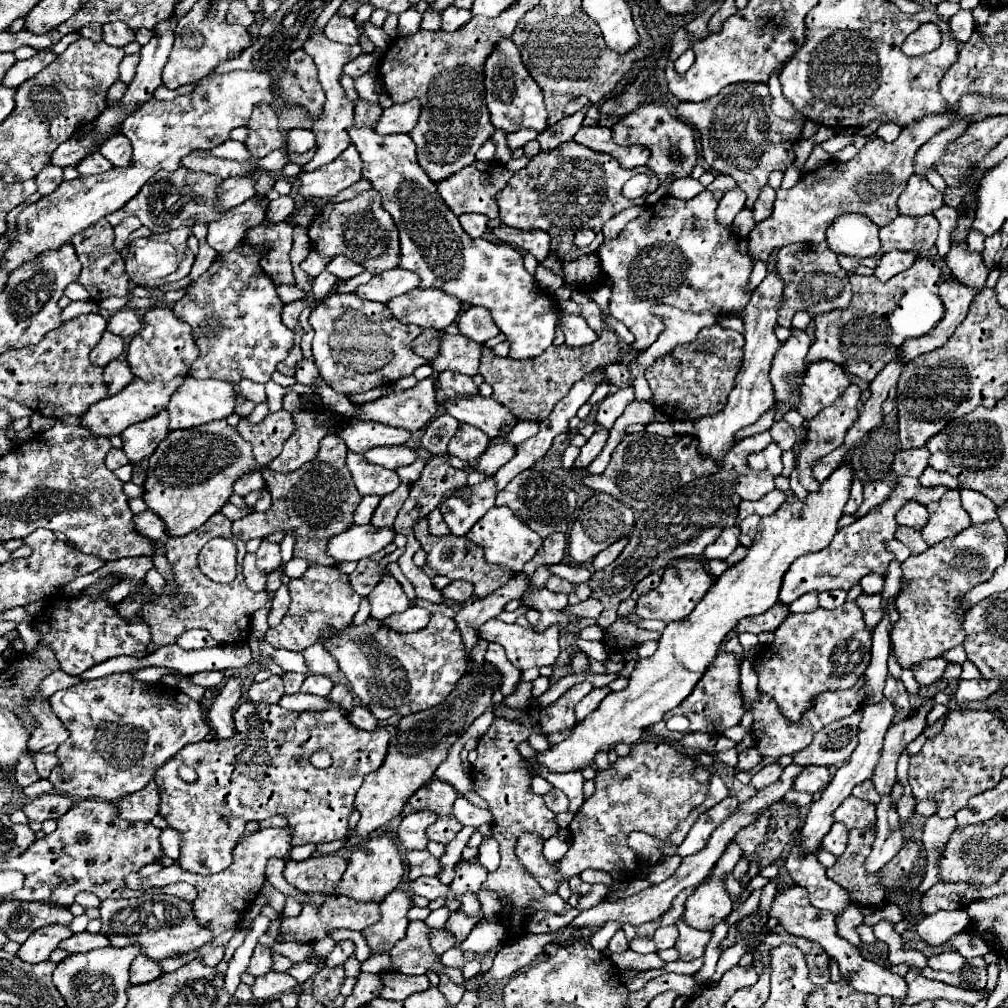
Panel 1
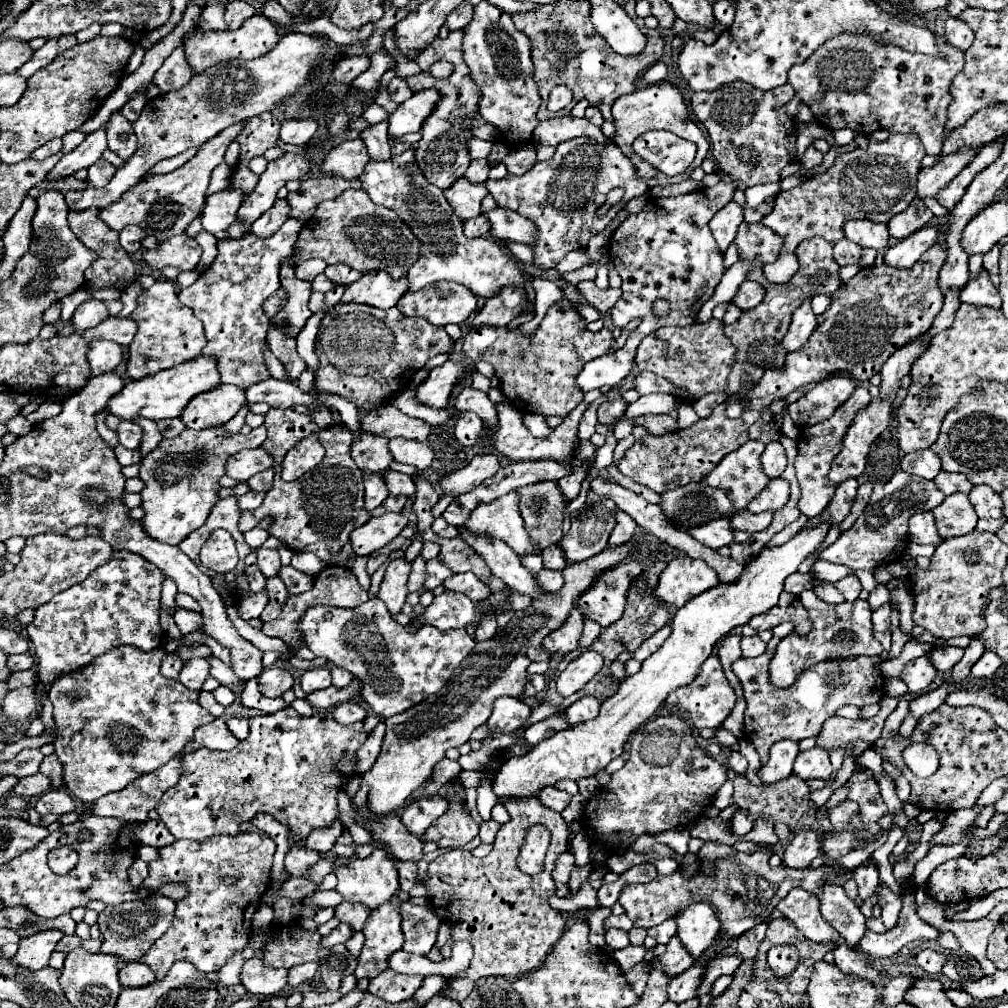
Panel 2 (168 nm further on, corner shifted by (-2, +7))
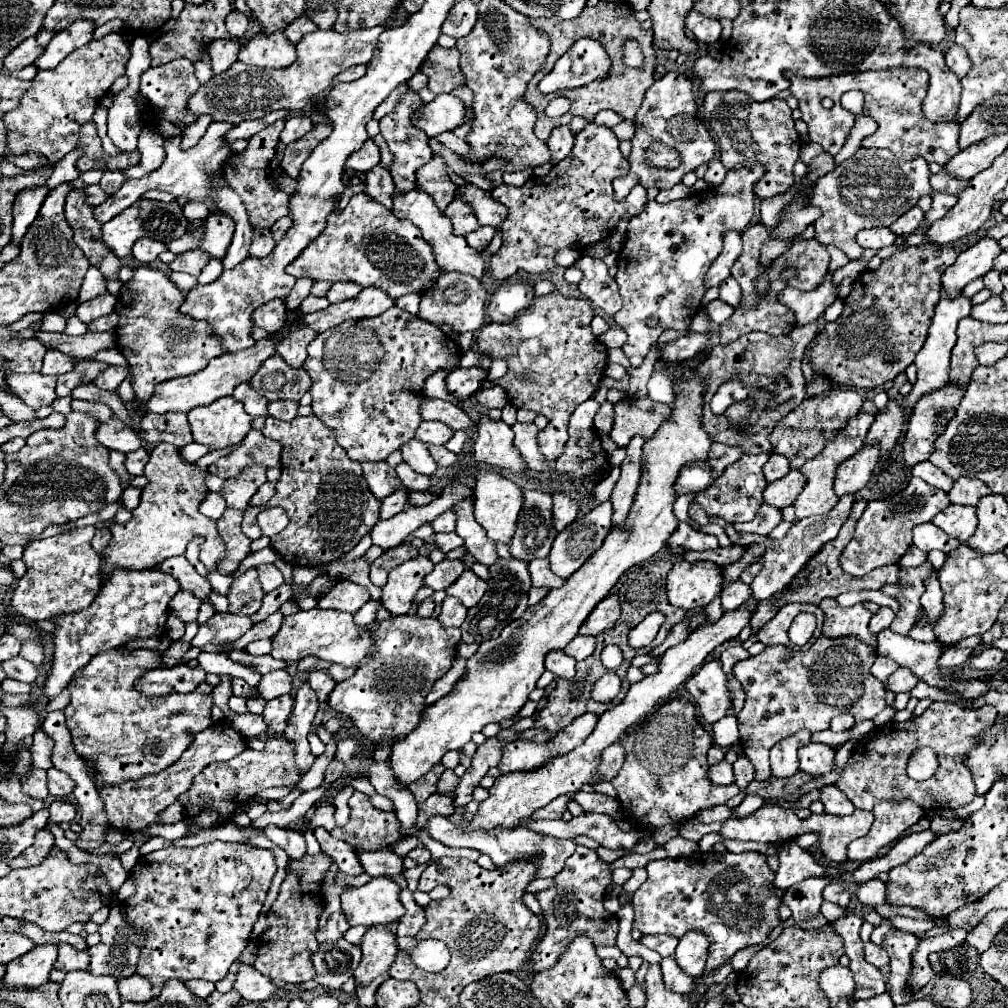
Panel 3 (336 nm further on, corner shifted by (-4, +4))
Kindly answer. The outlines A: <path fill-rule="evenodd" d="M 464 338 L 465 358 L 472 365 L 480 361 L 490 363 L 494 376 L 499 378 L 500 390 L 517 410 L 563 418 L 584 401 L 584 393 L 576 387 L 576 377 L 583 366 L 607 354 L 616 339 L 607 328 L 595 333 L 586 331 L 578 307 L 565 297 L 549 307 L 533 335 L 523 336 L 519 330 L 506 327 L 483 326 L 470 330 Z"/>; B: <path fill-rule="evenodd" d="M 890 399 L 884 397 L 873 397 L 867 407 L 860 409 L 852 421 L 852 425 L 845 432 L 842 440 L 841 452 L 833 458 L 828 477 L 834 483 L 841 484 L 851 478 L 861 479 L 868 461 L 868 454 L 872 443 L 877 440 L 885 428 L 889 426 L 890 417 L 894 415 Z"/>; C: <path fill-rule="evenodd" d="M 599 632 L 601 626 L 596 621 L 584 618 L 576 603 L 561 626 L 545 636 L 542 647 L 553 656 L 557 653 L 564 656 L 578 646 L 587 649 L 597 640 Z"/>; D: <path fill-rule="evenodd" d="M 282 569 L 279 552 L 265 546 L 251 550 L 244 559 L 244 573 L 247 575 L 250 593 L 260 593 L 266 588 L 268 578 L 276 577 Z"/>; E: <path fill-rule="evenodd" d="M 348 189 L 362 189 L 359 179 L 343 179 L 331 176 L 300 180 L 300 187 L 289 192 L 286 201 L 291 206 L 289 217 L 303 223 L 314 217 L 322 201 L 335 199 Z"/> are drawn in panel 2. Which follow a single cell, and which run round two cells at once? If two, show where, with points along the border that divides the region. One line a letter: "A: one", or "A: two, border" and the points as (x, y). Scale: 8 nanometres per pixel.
A: one
B: one
C: two, border (584, 618), (583, 627), (578, 639), (579, 645)
D: two, border (256, 550), (256, 565), (259, 571), (267, 578)
E: one

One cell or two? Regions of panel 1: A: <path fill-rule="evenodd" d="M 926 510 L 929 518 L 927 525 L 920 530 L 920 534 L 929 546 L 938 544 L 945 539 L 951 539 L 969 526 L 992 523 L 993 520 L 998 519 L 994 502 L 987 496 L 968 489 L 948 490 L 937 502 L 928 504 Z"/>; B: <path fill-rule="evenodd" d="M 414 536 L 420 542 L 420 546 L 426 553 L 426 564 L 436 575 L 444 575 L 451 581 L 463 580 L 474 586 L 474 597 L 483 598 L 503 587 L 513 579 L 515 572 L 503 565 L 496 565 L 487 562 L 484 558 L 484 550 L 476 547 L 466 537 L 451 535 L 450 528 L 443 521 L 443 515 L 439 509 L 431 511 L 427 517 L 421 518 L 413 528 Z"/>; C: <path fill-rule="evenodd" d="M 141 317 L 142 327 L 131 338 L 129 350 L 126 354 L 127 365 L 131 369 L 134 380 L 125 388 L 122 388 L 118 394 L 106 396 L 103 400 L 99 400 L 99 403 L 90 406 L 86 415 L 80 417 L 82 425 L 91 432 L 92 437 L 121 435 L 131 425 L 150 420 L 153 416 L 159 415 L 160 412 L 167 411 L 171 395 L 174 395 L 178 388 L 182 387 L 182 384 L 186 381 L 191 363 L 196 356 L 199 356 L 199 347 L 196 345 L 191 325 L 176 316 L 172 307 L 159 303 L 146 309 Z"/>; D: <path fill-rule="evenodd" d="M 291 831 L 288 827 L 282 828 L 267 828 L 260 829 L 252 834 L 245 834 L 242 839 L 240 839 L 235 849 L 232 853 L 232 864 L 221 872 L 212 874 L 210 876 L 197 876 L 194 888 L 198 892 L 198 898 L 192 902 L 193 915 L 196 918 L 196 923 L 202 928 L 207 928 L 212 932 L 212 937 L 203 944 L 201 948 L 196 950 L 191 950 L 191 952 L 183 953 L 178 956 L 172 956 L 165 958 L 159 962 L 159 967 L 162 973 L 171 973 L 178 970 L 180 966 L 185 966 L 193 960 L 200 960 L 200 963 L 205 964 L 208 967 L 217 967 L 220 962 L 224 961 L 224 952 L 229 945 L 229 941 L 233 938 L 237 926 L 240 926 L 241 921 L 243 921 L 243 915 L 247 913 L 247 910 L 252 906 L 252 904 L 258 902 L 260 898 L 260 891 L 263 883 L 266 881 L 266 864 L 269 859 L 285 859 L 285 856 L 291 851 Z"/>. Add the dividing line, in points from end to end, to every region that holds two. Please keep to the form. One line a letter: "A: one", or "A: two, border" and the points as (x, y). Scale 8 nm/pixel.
A: two, border (958, 491), (960, 504), (966, 511), (972, 524)
B: two, border (427, 517), (427, 528), (430, 533), (434, 536), (450, 535)
C: two, border (134, 377), (146, 382), (167, 381), (176, 375), (185, 377)
D: one

